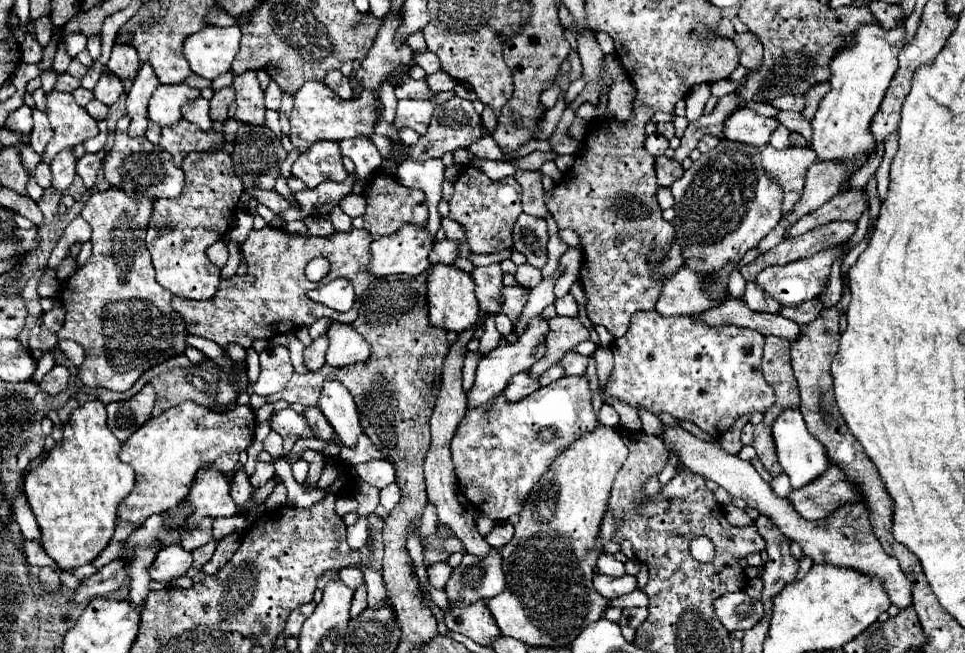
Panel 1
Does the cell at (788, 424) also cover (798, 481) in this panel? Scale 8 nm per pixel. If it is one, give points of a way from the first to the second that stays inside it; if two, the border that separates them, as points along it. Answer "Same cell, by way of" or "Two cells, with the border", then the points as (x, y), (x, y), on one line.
Same cell, by way of (797, 453)

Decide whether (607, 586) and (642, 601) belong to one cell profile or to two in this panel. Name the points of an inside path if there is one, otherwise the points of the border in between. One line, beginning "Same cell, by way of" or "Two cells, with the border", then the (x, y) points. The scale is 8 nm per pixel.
Two cells, with the border (608, 600), (615, 599), (616, 597), (622, 595), (627, 595), (628, 593), (631, 593), (632, 591), (635, 591), (638, 588)

